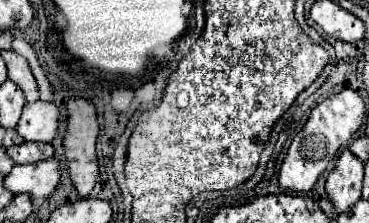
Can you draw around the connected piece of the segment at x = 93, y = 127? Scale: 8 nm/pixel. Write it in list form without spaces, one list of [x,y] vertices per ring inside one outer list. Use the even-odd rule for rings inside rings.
[[[73,97],[67,103],[67,111],[69,111],[69,121],[67,121],[67,133],[65,133],[65,155],[69,161],[69,173],[73,179],[75,189],[79,191],[79,195],[89,195],[89,191],[93,189],[93,185],[99,179],[99,163],[97,163],[97,153],[95,153],[95,143],[97,143],[97,135],[99,135],[99,123],[97,123],[97,111],[95,105],[87,99],[81,97]]]

